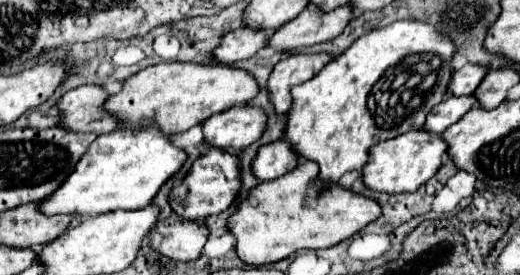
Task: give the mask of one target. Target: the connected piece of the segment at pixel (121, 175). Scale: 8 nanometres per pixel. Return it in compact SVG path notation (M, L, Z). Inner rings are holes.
M156 125L134 129L118 127L112 133L96 137L68 181L40 203L40 211L46 211L46 215L100 215L116 209L134 211L146 207L152 203L160 187L182 169L186 159L186 151L174 147L170 135Z

